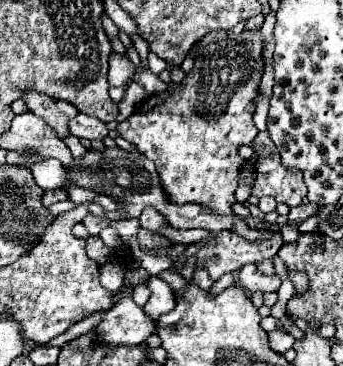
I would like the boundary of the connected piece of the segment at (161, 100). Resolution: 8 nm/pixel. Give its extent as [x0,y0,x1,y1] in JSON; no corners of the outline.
[117,30,265,215]

